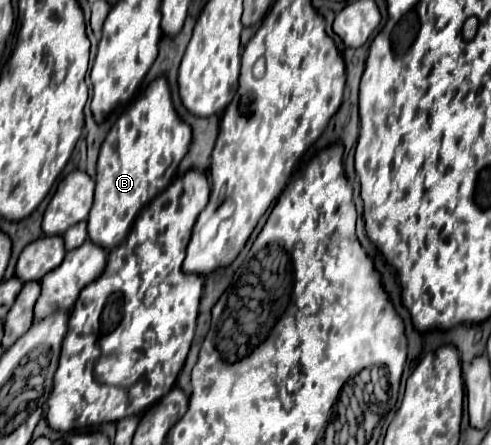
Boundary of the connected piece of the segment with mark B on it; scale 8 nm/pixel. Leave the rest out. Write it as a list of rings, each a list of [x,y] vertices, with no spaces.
[[[158,76],[148,84],[142,96],[136,98],[136,102],[128,104],[100,146],[96,196],[88,216],[88,238],[94,244],[112,250],[126,238],[142,206],[174,180],[178,164],[188,152],[190,140],[192,130],[182,118],[178,118],[166,78]]]

